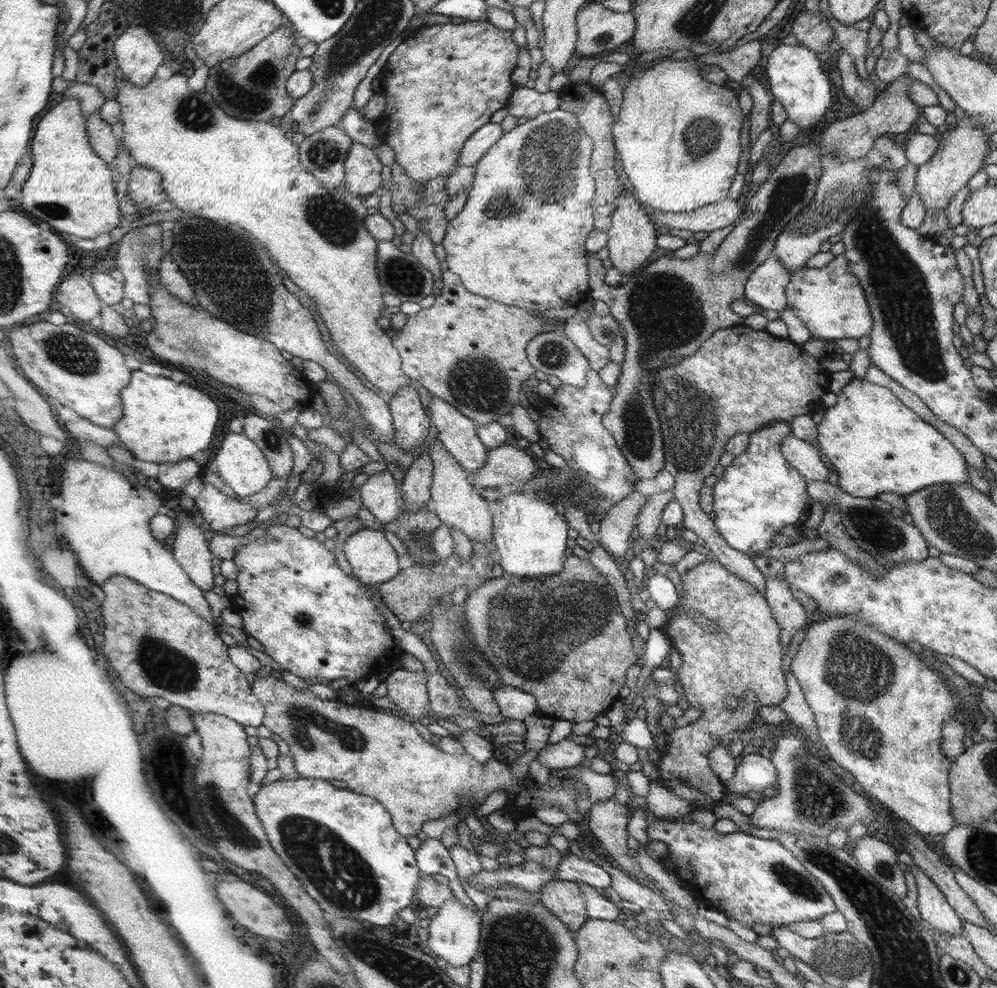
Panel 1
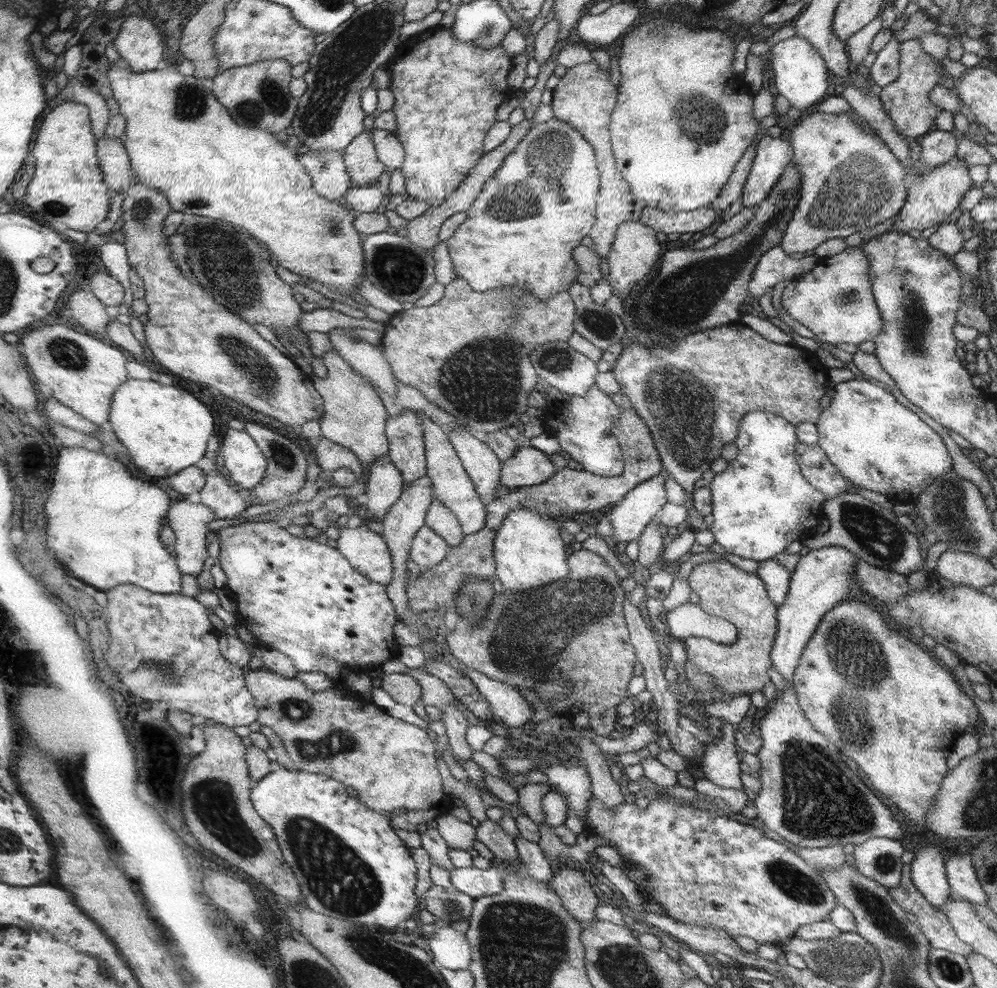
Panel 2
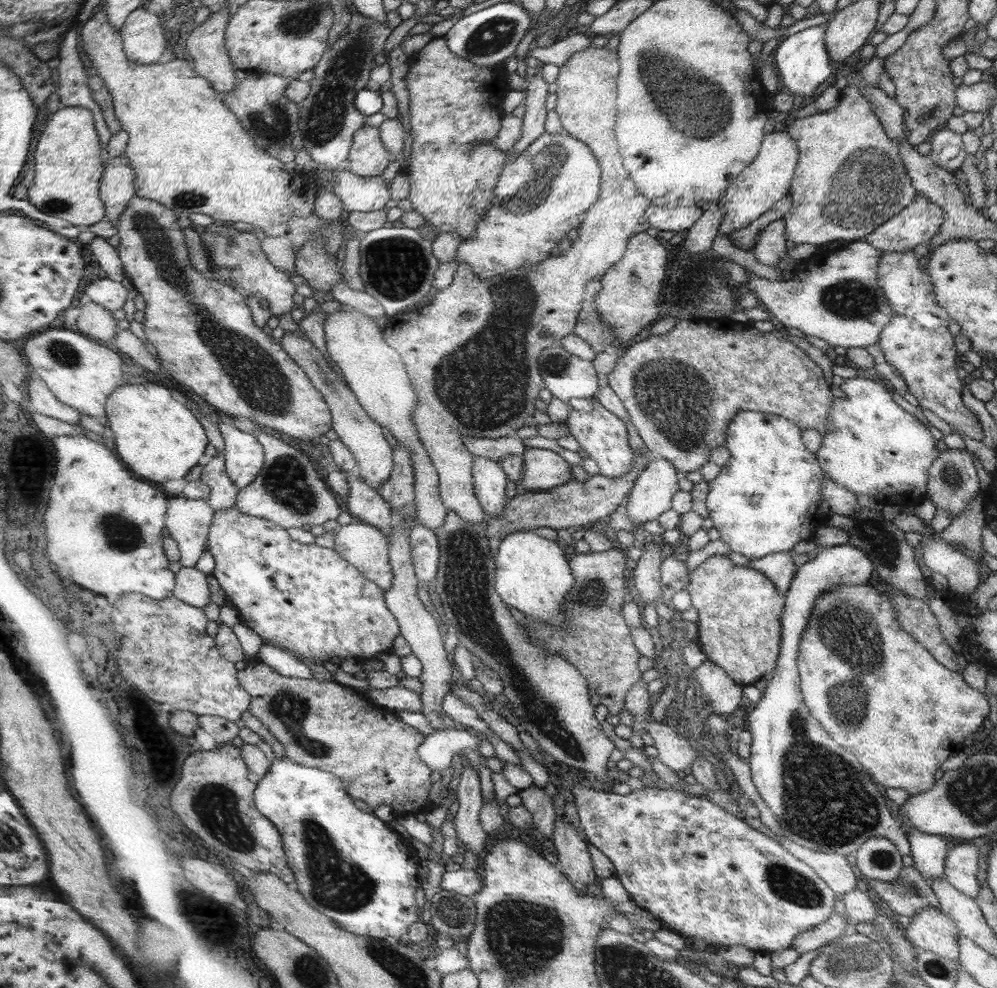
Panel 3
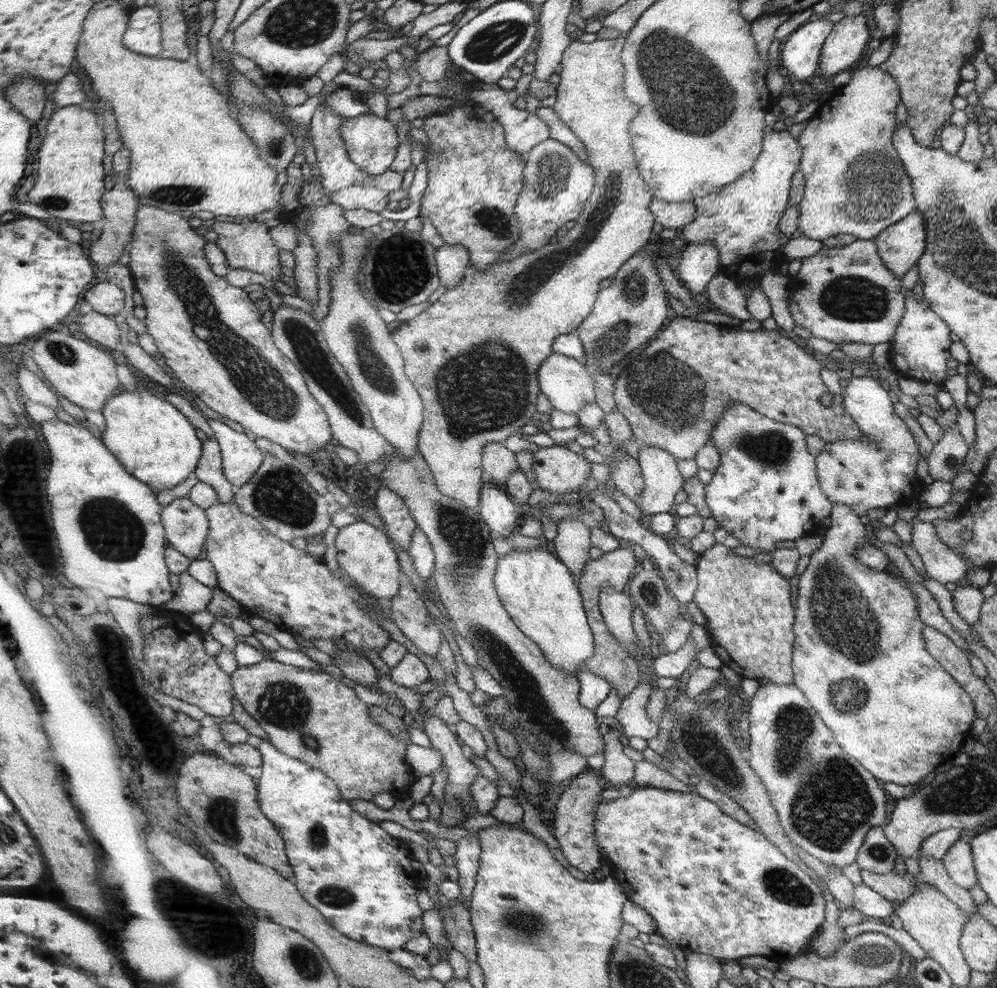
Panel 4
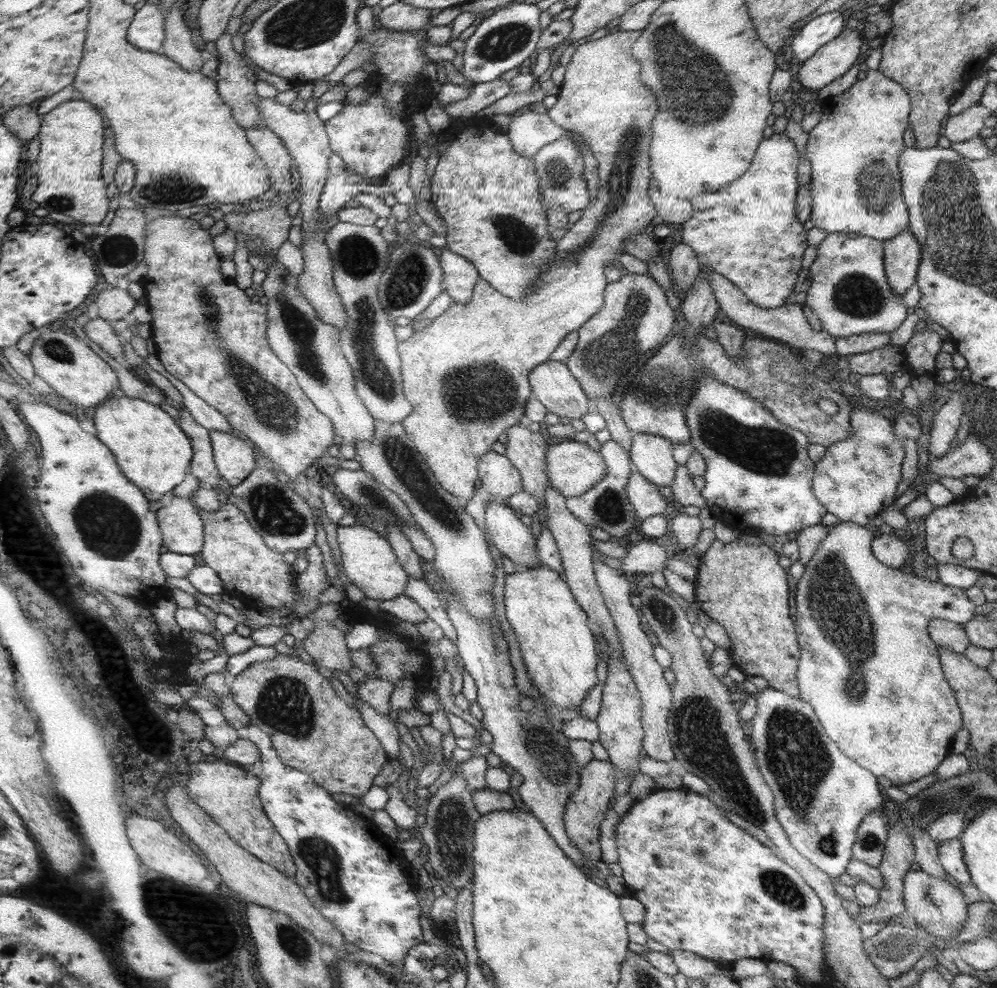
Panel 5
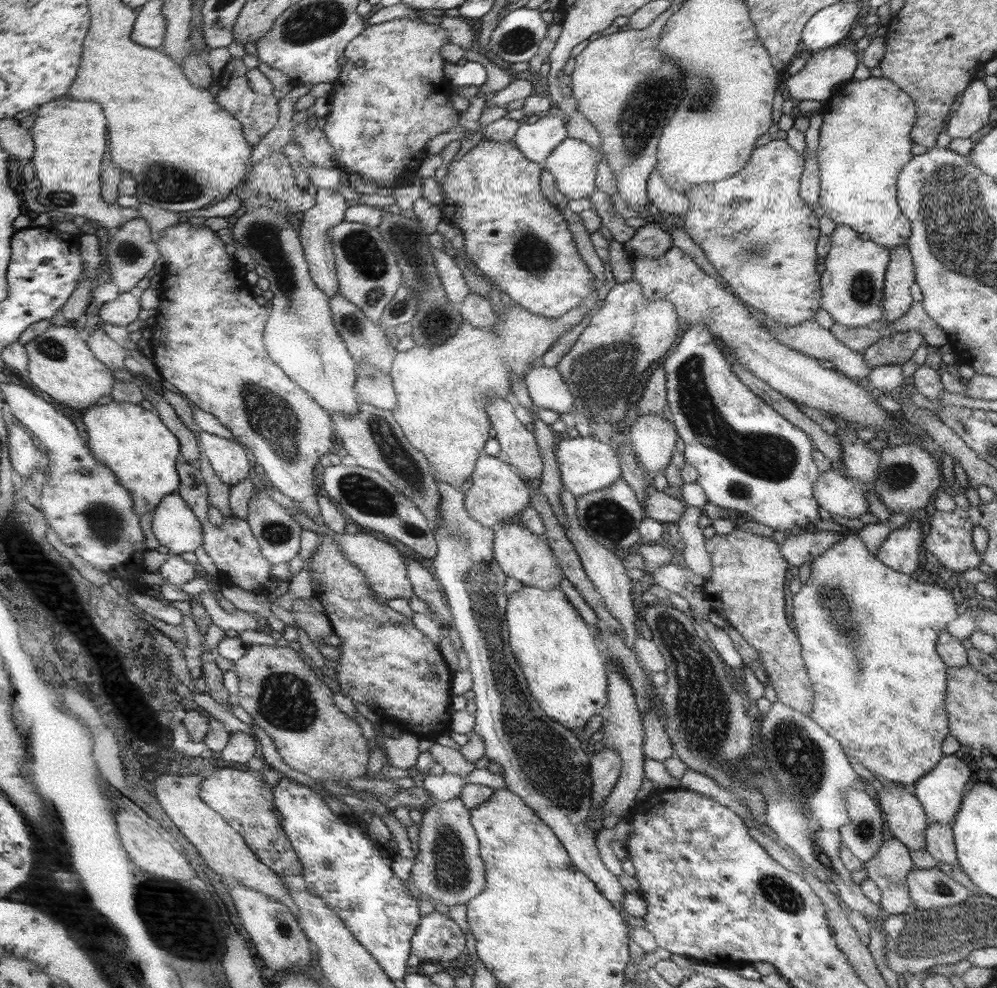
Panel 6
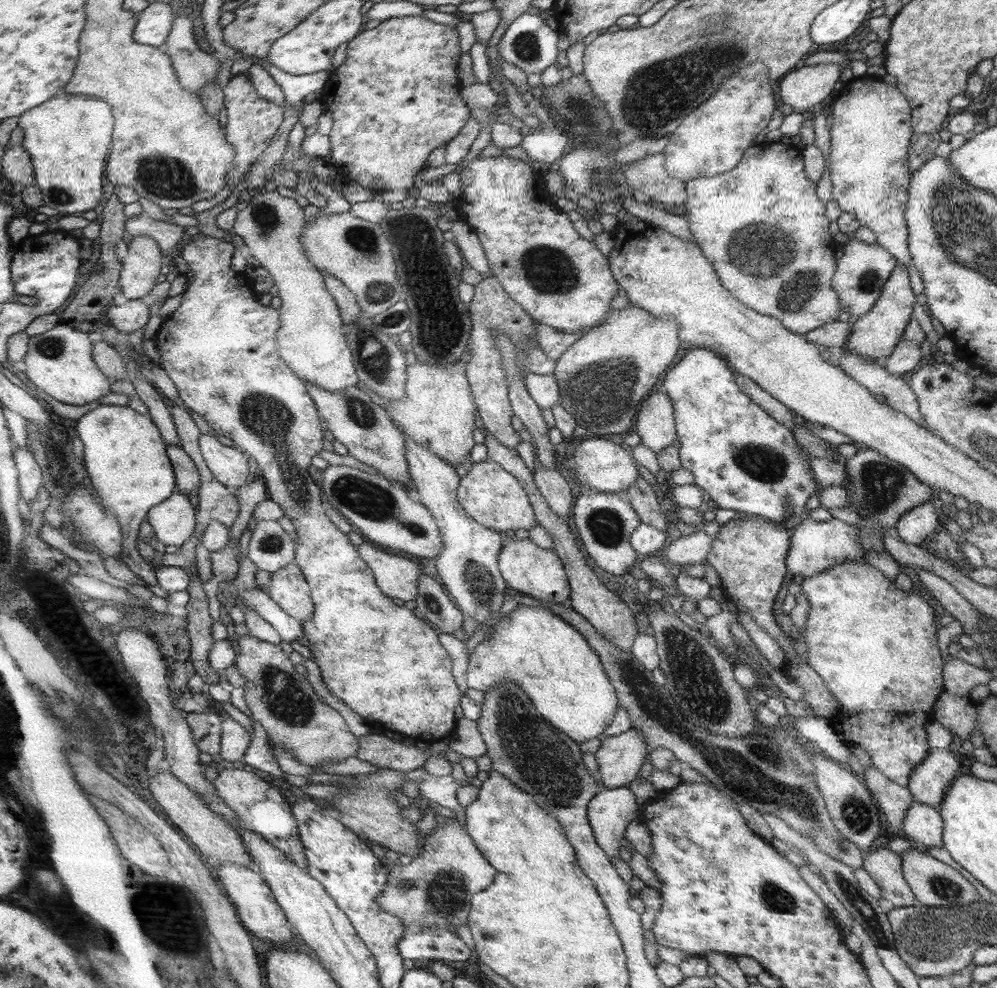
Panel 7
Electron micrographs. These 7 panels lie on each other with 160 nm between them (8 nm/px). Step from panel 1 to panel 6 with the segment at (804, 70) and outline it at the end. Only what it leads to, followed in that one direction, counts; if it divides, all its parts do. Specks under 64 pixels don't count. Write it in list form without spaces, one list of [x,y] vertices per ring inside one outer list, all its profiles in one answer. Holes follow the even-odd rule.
[[[836,2],[818,10],[802,30],[805,49],[811,52],[834,46],[851,30],[857,18],[857,4],[854,2]]]

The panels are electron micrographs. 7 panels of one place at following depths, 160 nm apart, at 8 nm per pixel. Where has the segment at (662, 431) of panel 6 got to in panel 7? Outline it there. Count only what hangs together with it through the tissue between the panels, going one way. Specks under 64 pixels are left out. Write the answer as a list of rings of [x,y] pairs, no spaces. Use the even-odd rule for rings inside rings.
[[[662,391],[652,394],[643,402],[637,418],[638,428],[634,430],[640,438],[640,443],[647,446],[655,454],[665,445],[671,445],[676,438],[672,403]]]

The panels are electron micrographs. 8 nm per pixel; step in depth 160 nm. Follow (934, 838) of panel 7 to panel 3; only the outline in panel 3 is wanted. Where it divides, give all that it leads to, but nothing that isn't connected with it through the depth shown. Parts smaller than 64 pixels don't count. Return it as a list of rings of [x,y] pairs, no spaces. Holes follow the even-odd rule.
[[[971,843],[955,845],[945,858],[944,878],[964,896],[974,899],[978,894],[977,872],[981,849]]]

